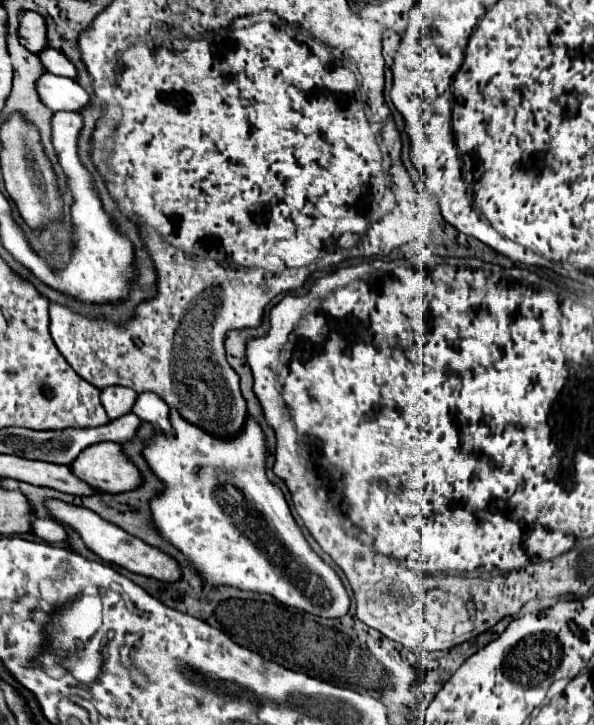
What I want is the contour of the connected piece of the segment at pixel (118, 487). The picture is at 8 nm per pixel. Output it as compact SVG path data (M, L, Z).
M98 443L84 449L70 469L90 487L106 493L134 491L142 485L138 467L128 461L118 443Z

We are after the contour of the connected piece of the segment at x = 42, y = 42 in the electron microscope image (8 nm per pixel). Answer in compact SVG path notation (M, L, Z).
M34 11L24 13L18 35L20 35L20 43L32 53L42 53L48 47L46 21L42 19L42 15L38 15Z

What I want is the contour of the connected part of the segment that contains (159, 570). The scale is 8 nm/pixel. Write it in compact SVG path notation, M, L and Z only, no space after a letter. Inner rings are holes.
M48 499L46 501L46 507L50 509L52 517L58 519L60 523L66 523L70 525L72 529L76 529L84 543L98 555L102 557L104 561L108 563L114 563L114 565L120 565L132 573L138 573L138 575L144 575L144 577L152 577L152 579L158 579L162 583L176 583L180 577L182 577L182 571L180 571L180 565L176 559L172 559L170 555L162 553L160 549L154 549L150 547L148 543L128 535L126 531L122 531L120 527L114 527L112 523L104 521L100 515L96 515L94 511L90 509L84 509L84 507L76 507L76 505L68 505L68 503L62 503L62 501L56 501L56 499Z

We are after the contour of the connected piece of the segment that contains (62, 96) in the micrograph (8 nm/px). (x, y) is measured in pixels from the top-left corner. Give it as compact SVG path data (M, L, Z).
M44 73L36 83L36 91L38 91L42 103L46 107L50 107L52 111L80 113L90 103L88 91L82 89L76 81L72 81L68 77Z

